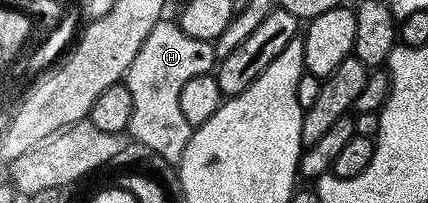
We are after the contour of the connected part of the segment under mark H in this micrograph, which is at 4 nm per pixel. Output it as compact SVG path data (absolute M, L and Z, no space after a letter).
M160 19L154 30L146 34L146 42L142 42L138 54L134 54L134 62L128 67L126 83L134 110L130 114L127 135L154 155L161 156L166 163L175 165L182 158L194 131L194 125L186 122L178 103L182 86L186 86L190 78L209 75L215 69L218 57L213 41L190 38L180 23L168 19Z

